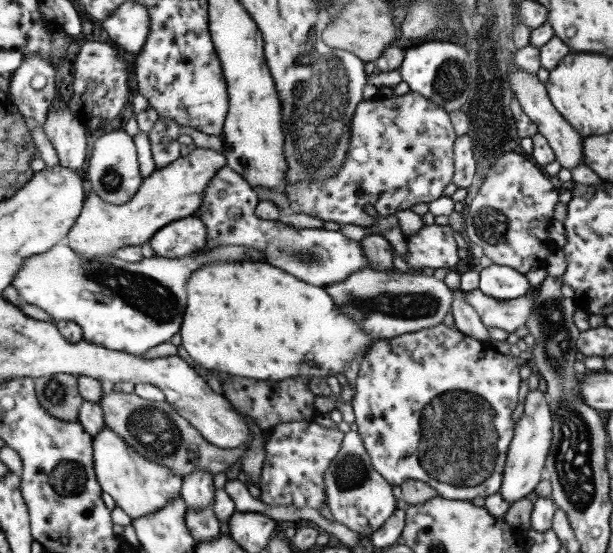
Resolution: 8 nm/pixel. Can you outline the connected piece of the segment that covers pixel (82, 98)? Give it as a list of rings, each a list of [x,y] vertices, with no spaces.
[[[83,42],[80,44],[76,50],[75,50],[75,56],[73,56],[72,60],[72,67],[74,68],[75,72],[73,72],[73,82],[71,82],[71,98],[65,102],[65,106],[67,106],[67,109],[74,115],[74,118],[77,118],[81,124],[83,124],[83,127],[85,127],[85,132],[88,130],[88,132],[92,132],[93,130],[97,128],[103,128],[105,124],[109,124],[109,122],[114,119],[118,114],[121,108],[123,108],[123,104],[125,104],[125,99],[127,96],[127,65],[124,61],[124,53],[118,46],[115,46],[111,42]]]

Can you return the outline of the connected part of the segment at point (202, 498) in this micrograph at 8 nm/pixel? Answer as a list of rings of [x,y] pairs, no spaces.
[[[195,470],[182,476],[179,494],[186,509],[201,509],[212,505],[215,490],[213,474],[207,470]]]

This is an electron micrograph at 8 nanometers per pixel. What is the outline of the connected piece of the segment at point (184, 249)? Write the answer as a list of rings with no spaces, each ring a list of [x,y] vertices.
[[[194,215],[166,224],[148,240],[155,257],[165,259],[189,257],[202,249],[205,242],[205,225]]]

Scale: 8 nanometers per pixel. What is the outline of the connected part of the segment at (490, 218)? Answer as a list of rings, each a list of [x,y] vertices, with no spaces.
[[[517,152],[501,154],[487,168],[477,194],[466,207],[464,230],[469,244],[481,246],[492,264],[508,266],[524,275],[533,268],[545,269],[547,258],[558,250],[547,235],[558,194],[548,175],[528,156]]]

